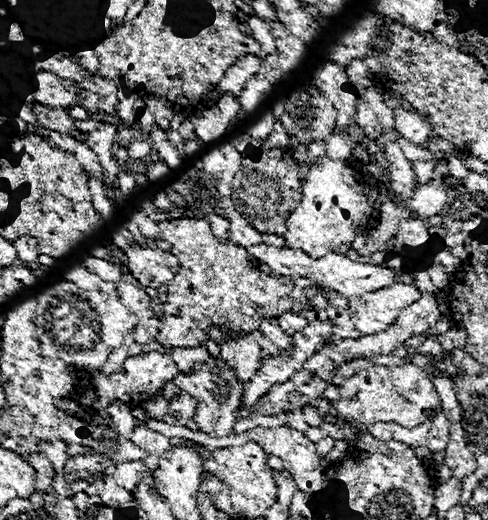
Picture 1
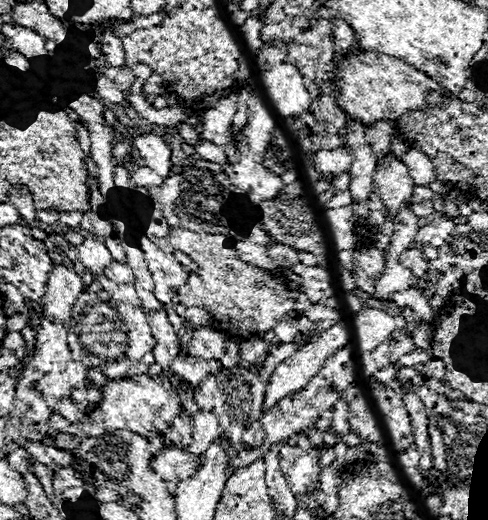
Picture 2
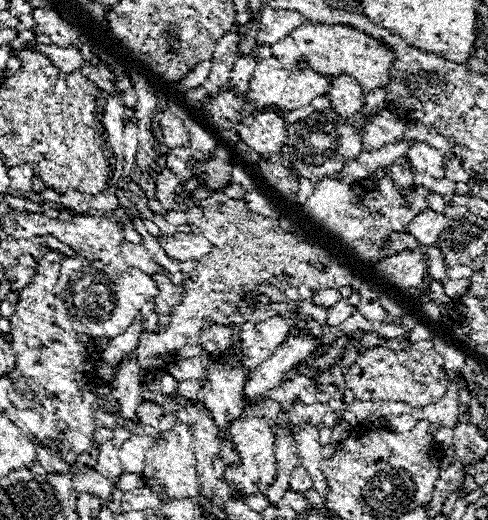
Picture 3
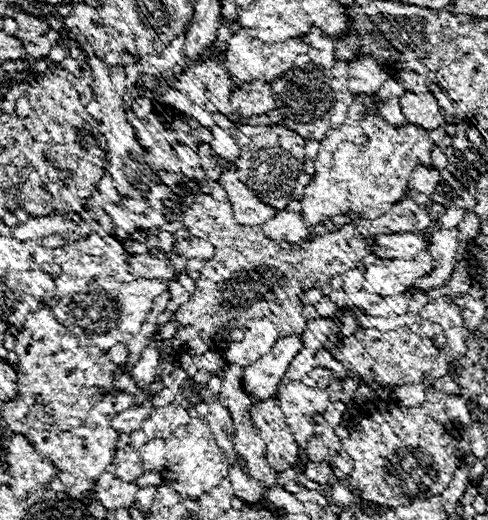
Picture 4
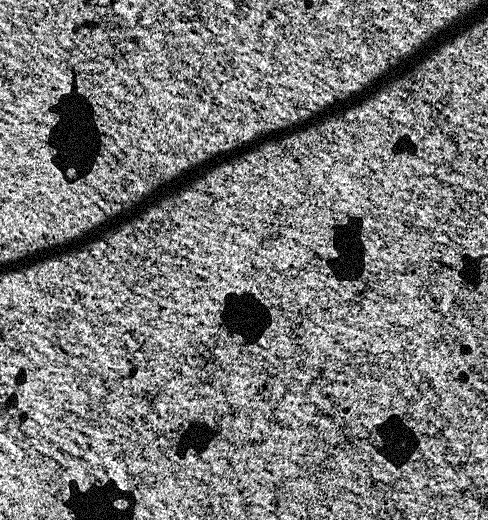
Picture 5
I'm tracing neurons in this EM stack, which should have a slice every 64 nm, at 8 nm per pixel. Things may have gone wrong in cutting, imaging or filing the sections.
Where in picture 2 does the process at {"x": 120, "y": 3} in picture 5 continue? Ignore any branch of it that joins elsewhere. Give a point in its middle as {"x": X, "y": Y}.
{"x": 148, "y": 0}

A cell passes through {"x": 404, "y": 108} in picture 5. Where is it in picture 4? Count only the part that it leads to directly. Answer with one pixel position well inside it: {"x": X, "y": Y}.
{"x": 393, "y": 87}

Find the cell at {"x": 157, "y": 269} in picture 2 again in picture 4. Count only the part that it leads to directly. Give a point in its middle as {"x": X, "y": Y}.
{"x": 195, "y": 248}

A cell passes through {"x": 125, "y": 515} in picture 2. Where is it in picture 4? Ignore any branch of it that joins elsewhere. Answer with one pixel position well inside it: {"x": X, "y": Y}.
{"x": 128, "y": 462}

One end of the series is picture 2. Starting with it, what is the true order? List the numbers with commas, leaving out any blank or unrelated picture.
2, 1, 3, 4, 5

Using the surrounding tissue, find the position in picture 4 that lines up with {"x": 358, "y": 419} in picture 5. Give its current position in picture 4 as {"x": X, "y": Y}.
{"x": 376, "y": 380}

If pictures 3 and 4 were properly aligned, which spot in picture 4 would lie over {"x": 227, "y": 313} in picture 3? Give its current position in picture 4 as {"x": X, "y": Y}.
{"x": 228, "y": 309}

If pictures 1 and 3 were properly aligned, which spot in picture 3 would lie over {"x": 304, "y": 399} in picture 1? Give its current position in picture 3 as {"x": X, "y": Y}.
{"x": 318, "y": 375}

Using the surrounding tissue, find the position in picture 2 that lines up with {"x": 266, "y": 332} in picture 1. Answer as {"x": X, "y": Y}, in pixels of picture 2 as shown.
{"x": 284, "y": 339}

